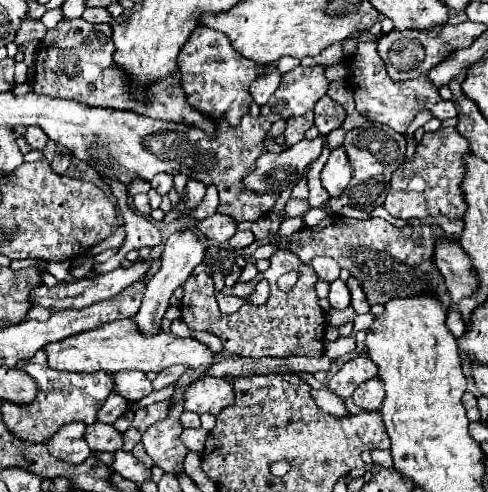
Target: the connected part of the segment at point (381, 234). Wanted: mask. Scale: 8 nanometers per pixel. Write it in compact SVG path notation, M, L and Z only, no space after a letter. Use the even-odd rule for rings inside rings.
M329 214L313 228L303 228L293 236L281 238L279 248L291 250L305 264L309 264L315 256L333 258L341 268L349 270L351 276L361 282L361 288L371 306L387 304L393 298L407 298L429 290L437 292L439 300L449 306L451 298L443 284L443 276L433 264L435 242L445 236L447 234L439 226L415 224L397 228L381 218L355 220L341 214Z

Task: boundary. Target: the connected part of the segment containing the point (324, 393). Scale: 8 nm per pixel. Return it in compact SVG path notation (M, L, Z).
M311 390L311 396L321 410L325 410L333 416L349 416L349 412L345 408L345 402L341 398L337 398L333 392L329 392L329 390Z

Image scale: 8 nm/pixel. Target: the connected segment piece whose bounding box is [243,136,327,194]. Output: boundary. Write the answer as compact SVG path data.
M317 136L315 140L301 140L281 154L271 154L271 152L263 154L257 160L255 172L251 172L243 180L245 188L255 190L257 194L263 194L263 192L277 194L285 190L287 186L303 178L305 166L321 156L325 142L327 142L327 136Z

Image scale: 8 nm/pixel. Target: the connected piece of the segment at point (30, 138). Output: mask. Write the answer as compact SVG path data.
M27 126L25 130L27 130L25 132L25 140L29 142L29 146L35 148L35 150L43 150L45 144L47 144L47 140L49 140L47 134L39 126Z

